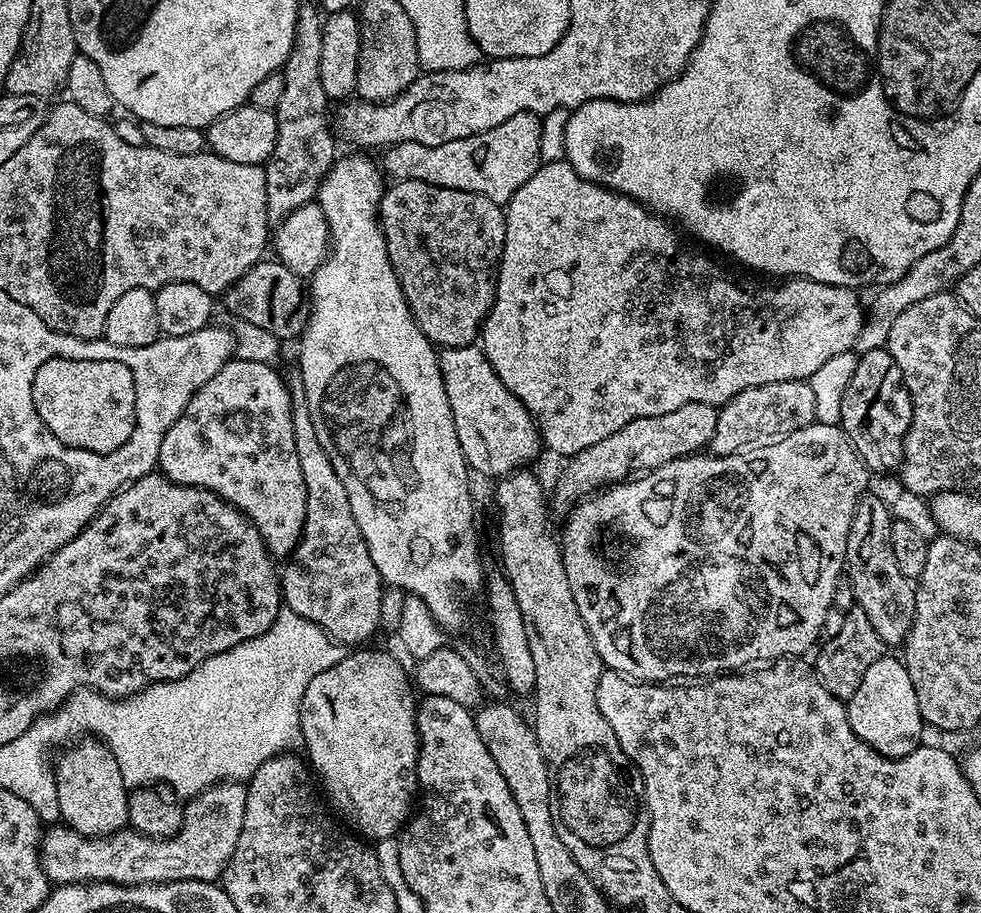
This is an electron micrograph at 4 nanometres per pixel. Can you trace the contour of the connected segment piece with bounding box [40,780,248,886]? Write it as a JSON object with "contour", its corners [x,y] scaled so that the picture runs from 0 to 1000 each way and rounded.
{"contour":[[[230,854],[215,859],[210,865],[195,873],[187,882],[188,903],[183,911],[168,920],[146,916],[144,911],[123,909],[110,916],[85,916],[68,905],[53,905],[44,912],[41,922],[41,943],[54,969],[88,968],[103,964],[113,968],[172,968],[174,964],[223,965],[228,950],[236,942],[239,927],[243,927],[243,913],[247,913],[247,896],[251,896],[252,862],[248,858]]]}

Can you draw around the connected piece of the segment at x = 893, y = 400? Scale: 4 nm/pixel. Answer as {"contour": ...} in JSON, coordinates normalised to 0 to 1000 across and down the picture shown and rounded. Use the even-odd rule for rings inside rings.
{"contour":[[[904,380],[886,386],[876,387],[877,395],[871,401],[871,414],[866,414],[866,423],[862,423],[862,432],[858,435],[858,458],[856,468],[864,478],[864,482],[873,490],[873,495],[881,504],[881,508],[890,518],[901,519],[902,508],[909,508],[911,497],[915,495],[915,480],[924,480],[930,461],[930,437],[926,424],[922,421],[922,411],[905,387]]]}

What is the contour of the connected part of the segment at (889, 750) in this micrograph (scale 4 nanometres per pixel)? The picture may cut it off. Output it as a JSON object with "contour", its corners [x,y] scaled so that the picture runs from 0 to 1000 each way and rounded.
{"contour":[[[908,716],[895,721],[883,734],[875,756],[862,768],[866,795],[879,813],[883,813],[892,824],[908,832],[919,830],[939,818],[938,805],[944,802],[940,782],[936,778],[936,760],[932,760],[932,747],[924,734],[920,722],[913,723]]]}

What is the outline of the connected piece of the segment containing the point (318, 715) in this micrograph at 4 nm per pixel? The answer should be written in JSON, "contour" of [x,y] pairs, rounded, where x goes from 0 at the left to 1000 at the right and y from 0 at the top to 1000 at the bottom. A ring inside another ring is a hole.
{"contour":[[[371,708],[366,712],[356,713],[343,728],[334,734],[329,734],[328,738],[324,738],[323,742],[317,744],[316,751],[312,754],[312,760],[308,760],[308,769],[306,770],[306,805],[308,807],[308,819],[314,823],[314,828],[312,827],[313,836],[316,838],[317,844],[324,851],[328,863],[328,858],[330,858],[330,863],[334,866],[335,873],[333,872],[333,875],[336,877],[336,881],[336,875],[338,875],[339,882],[337,881],[337,884],[348,895],[351,893],[360,903],[358,906],[368,917],[382,922],[404,916],[418,897],[418,890],[422,885],[422,873],[426,867],[424,836],[426,835],[426,826],[428,825],[428,809],[424,803],[424,772],[426,770],[426,762],[422,757],[421,750],[418,748],[417,737],[412,735],[410,729],[392,712],[388,712],[386,709],[385,711],[375,709],[379,708]]]}

